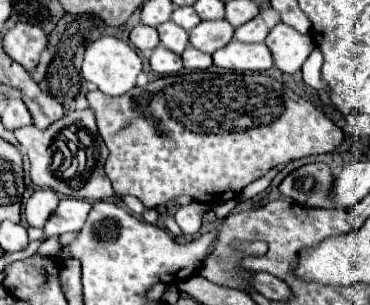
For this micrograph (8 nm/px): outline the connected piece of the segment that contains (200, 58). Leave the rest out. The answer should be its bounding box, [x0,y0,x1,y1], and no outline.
[182,45,212,71]

